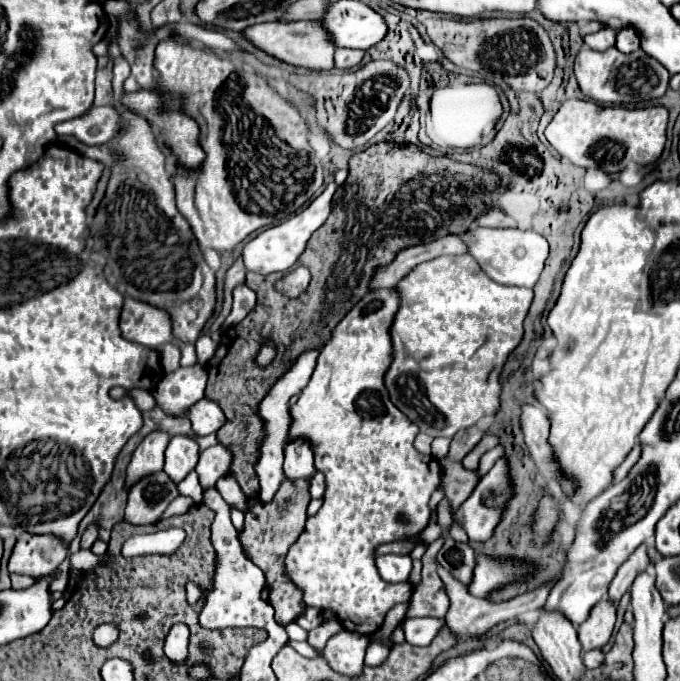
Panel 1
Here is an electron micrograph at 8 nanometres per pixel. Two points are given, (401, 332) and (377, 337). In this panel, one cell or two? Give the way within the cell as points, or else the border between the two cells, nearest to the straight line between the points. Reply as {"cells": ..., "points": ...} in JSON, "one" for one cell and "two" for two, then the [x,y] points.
{"cells":"two","points":[[395,288],[399,295],[399,307],[389,330],[393,351],[391,365],[384,375],[384,385],[388,391]]}

